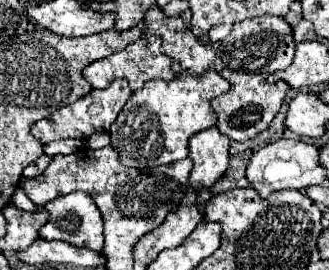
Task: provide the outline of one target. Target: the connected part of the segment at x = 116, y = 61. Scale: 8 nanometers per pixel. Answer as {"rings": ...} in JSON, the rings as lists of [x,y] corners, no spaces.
{"rings":[[[142,37],[136,43],[130,43],[124,51],[90,63],[82,73],[84,73],[84,79],[92,85],[92,89],[106,89],[112,81],[126,79],[130,83],[130,89],[136,91],[150,79],[164,79],[164,81],[174,79],[172,61],[166,59],[166,55],[162,53],[158,37]]]}

